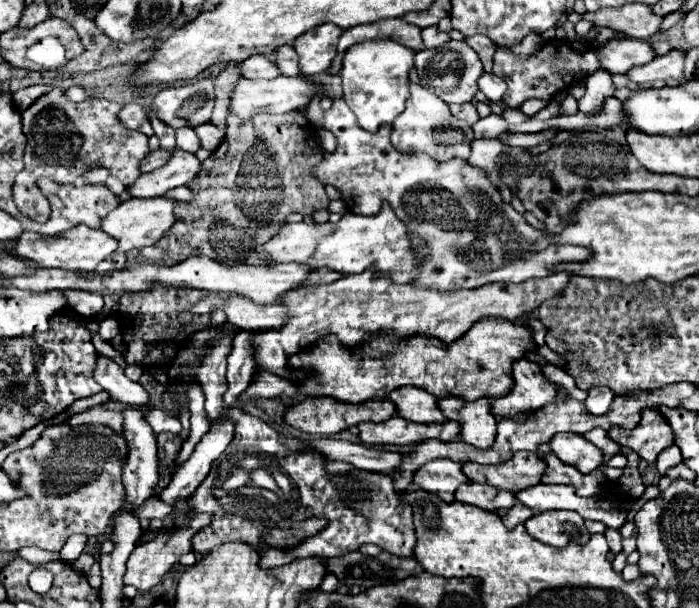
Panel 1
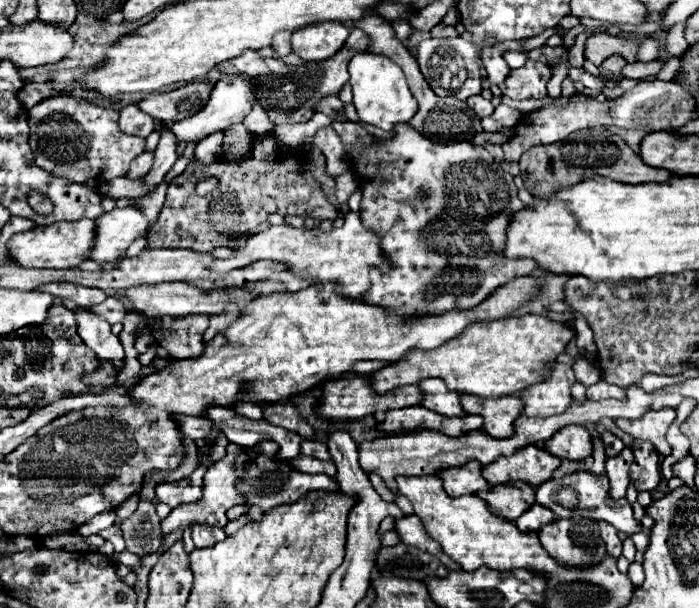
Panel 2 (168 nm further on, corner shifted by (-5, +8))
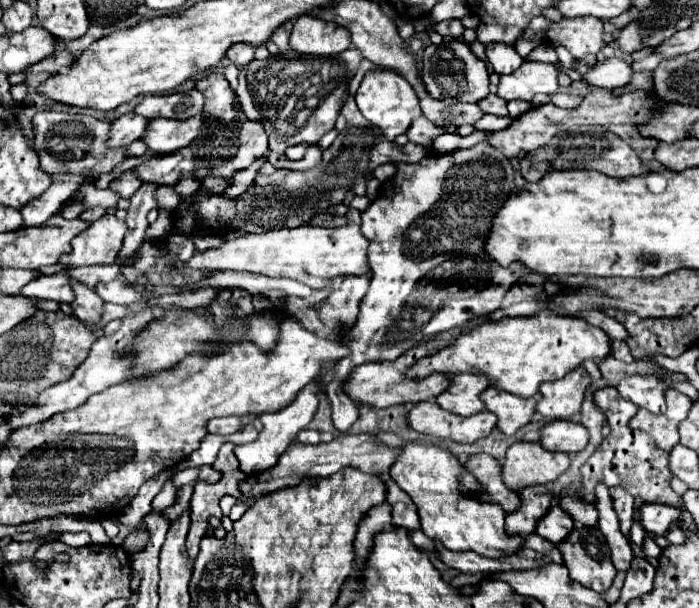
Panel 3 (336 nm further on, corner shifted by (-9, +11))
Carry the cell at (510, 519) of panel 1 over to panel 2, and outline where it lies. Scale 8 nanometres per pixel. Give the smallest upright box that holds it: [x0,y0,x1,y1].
[515,504,555,532]

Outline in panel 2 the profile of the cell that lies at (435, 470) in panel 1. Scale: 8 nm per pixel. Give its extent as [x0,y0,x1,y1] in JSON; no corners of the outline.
[437,462,489,498]

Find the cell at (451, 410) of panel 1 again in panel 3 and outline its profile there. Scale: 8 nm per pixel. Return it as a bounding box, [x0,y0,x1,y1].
[481,387,541,435]

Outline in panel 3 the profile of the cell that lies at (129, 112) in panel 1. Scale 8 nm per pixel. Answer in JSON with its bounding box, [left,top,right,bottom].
[107,113,149,149]

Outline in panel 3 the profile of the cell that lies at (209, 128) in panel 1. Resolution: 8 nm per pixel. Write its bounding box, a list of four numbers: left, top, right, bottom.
[155,185,180,212]

